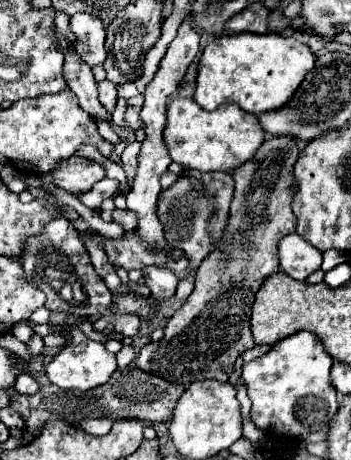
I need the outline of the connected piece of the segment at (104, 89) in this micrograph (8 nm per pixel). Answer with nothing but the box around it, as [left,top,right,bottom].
[98,79,116,113]

